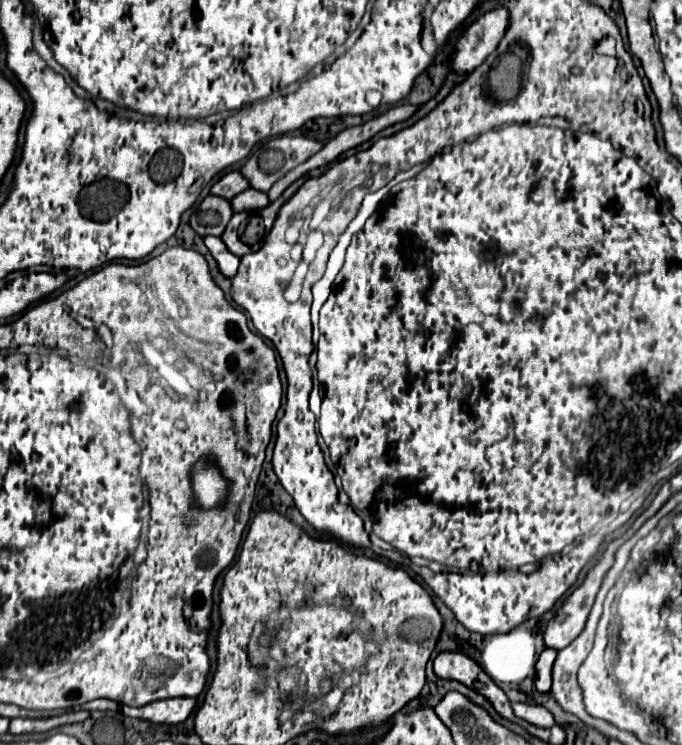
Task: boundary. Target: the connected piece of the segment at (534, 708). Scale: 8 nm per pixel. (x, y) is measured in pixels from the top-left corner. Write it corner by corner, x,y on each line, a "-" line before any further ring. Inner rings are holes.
513,703
513,711
517,717
537,725
537,727
553,727
555,719
549,709
543,705
527,705
527,703

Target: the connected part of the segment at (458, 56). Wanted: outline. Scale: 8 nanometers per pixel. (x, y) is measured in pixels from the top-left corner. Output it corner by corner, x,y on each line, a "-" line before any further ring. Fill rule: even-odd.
497,7
497,9
493,9
493,11
489,11
489,13
485,13
483,17
479,17
477,21
473,21
467,29
465,29
465,33
463,33
463,37
461,37
461,41
459,41
459,45
457,45
457,51
455,51
455,55
453,55
453,59
451,59
451,72
447,75
446,80
441,87
439,93
435,97
433,97
428,102
424,103
420,106
417,112
407,119
404,122
397,123
391,127
384,129
379,132
369,141
353,148
351,151
362,151
370,148
378,139
382,137
387,137
393,135
404,128
407,128
414,123
416,123
419,119
425,117
428,113
430,113
438,104
443,102
443,100
448,96
454,84
460,83
465,80
466,76
471,73
471,71
475,71
493,51
495,51
495,47
499,45
499,41
503,39
503,35
505,35
505,31
507,31
507,23
509,23
509,11
505,9
505,7

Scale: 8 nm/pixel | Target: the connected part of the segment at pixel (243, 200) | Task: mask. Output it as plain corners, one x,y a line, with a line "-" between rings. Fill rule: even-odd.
247,189
241,195
231,199
233,211
257,211
267,207
271,201
267,199
267,195
263,191
255,191
255,189

